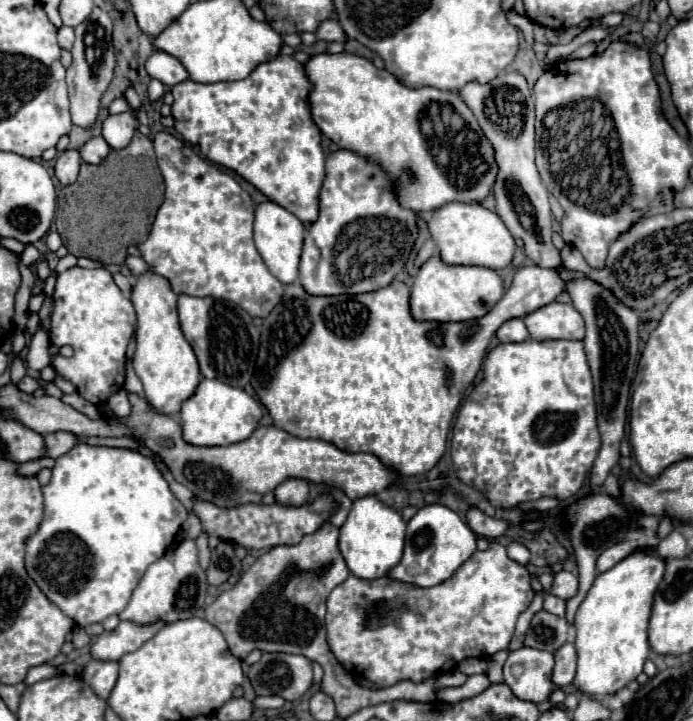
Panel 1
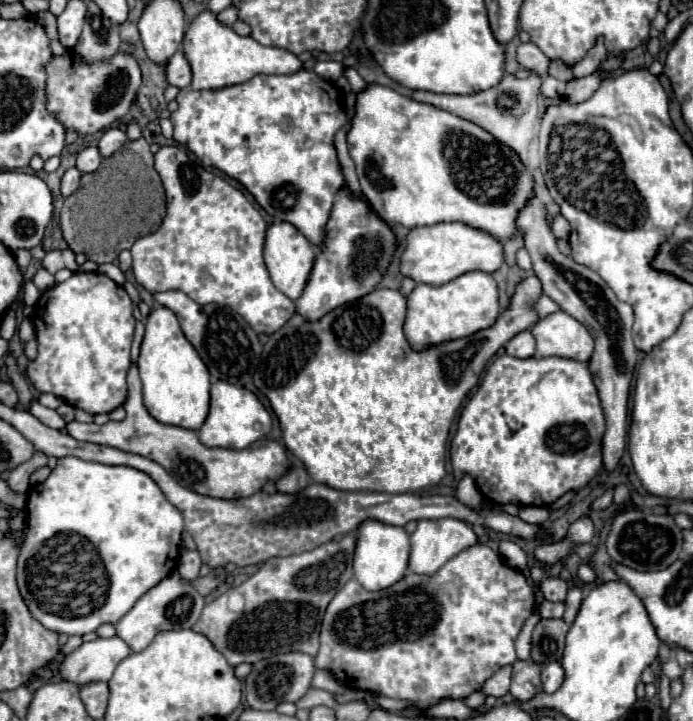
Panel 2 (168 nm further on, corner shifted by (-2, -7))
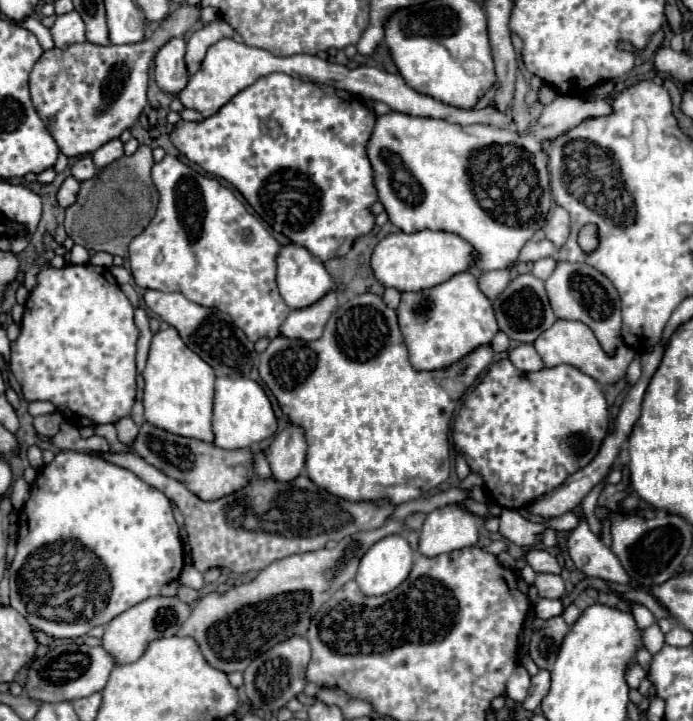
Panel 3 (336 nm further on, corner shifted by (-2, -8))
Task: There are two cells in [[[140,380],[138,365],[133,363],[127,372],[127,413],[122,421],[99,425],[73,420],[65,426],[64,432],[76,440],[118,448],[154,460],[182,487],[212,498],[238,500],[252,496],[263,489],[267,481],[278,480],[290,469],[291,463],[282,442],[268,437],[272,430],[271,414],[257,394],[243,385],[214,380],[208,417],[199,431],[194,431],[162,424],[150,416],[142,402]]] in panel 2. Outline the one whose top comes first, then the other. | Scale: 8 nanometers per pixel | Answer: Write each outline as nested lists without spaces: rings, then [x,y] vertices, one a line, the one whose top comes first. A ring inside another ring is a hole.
[[[133,363],[127,372],[127,413],[122,421],[108,421],[99,425],[73,420],[65,426],[64,432],[76,440],[118,448],[154,460],[182,487],[212,498],[238,500],[252,496],[263,489],[267,481],[278,480],[290,469],[291,463],[284,445],[270,437],[257,440],[243,450],[207,448],[199,440],[197,431],[158,422],[150,416],[142,402],[143,384],[140,380],[138,365]]]
[[[214,380],[210,389],[209,414],[197,431],[201,443],[207,448],[243,450],[268,437],[272,430],[272,417],[256,395],[243,385]]]

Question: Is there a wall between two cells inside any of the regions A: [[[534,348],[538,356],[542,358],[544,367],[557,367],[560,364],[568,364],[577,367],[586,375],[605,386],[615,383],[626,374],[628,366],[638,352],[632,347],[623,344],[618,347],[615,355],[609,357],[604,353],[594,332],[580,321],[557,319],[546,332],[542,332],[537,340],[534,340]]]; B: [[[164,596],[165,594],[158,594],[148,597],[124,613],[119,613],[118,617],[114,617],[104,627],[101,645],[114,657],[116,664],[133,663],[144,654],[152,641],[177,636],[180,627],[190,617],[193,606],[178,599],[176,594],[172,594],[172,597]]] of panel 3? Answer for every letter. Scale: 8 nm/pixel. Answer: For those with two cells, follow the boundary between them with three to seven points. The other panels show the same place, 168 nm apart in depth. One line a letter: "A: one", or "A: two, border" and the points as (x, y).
A: one
B: one

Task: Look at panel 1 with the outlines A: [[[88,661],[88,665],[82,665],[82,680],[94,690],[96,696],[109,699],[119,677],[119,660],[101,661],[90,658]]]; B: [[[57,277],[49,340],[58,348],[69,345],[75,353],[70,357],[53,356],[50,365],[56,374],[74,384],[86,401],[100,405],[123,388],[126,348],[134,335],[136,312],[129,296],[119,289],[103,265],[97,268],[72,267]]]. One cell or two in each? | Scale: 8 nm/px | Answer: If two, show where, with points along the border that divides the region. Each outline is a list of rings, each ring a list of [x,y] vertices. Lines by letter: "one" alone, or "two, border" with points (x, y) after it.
A: one
B: one

